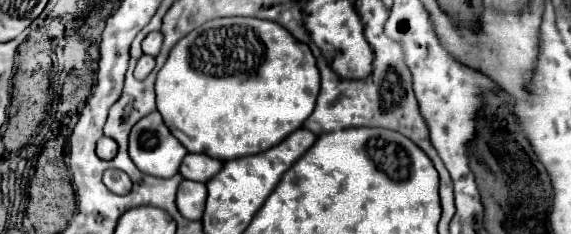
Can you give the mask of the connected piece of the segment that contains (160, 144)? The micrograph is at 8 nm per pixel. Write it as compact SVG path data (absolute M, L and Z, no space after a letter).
M151 112L137 122L129 134L129 156L135 166L151 176L171 178L187 150L169 134L159 112Z

